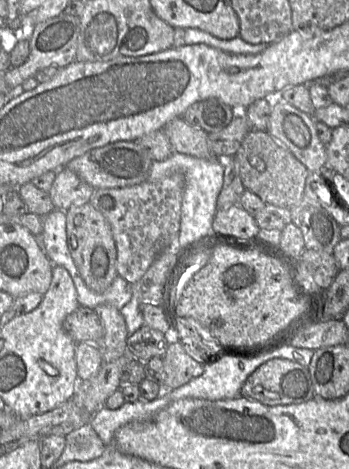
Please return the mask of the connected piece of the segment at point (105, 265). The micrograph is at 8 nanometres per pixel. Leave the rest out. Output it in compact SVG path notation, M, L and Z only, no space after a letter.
M90 203L73 206L65 212L68 249L79 274L90 290L103 293L118 275L117 249L111 227Z

